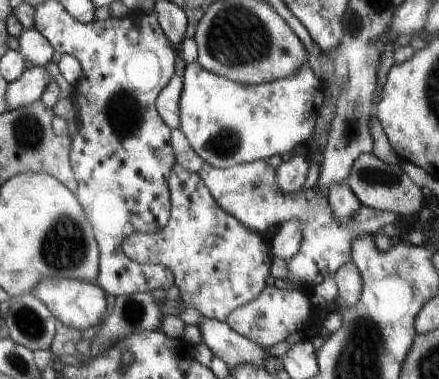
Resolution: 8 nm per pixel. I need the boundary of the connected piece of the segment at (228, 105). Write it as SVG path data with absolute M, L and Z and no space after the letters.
M196 61L186 65L183 73L183 87L179 100L180 130L194 152L205 163L217 169L228 169L254 161L267 161L275 156L286 158L292 154L294 146L307 144L310 140L324 98L324 82L316 77L309 64L300 67L297 74L291 77L246 86L207 71Z

